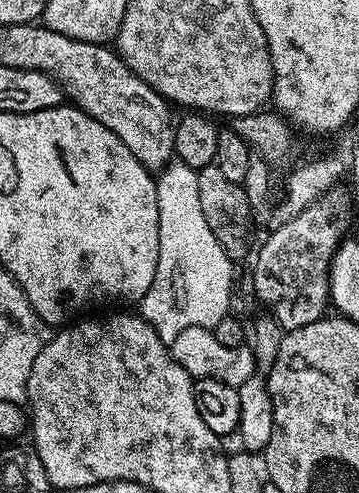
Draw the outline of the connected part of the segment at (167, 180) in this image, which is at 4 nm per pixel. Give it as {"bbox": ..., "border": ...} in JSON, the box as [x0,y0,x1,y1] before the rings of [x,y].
{"bbox":[140,160,235,343],"border":[[[172,160],[156,174],[156,200],[158,201],[158,223],[160,224],[160,244],[158,245],[158,263],[152,288],[143,296],[140,303],[141,317],[160,336],[160,340],[169,343],[184,332],[184,328],[205,326],[213,328],[226,315],[230,314],[230,293],[232,292],[233,268],[235,263],[220,248],[220,240],[212,236],[208,220],[204,220],[204,211],[200,209],[200,184],[198,171],[188,168],[188,164]]]}

